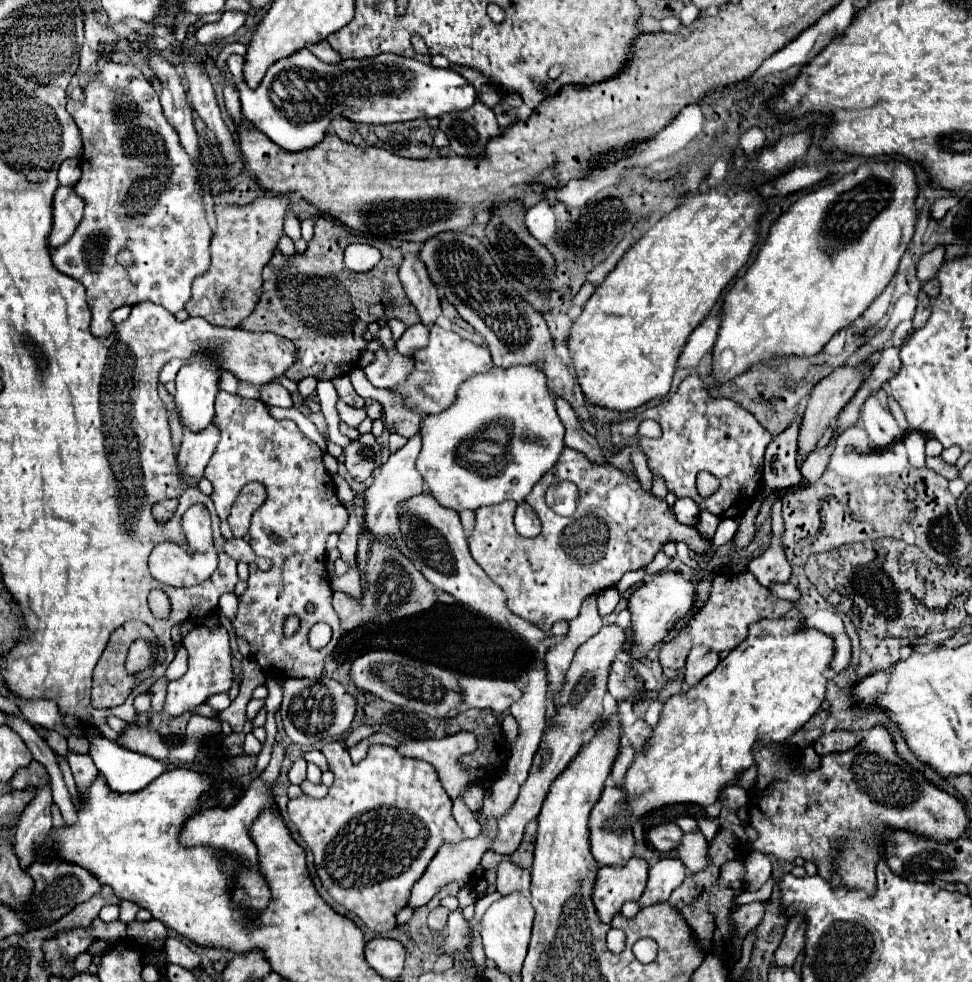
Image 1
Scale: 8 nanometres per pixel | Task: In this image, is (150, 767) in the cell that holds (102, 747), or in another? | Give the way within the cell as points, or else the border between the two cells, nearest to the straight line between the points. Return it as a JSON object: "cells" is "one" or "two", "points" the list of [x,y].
{"cells":"one","points":[[124,771]]}

